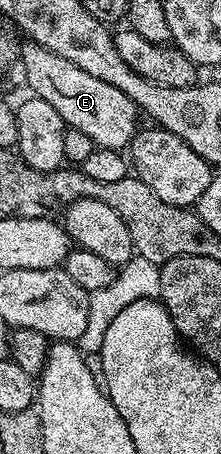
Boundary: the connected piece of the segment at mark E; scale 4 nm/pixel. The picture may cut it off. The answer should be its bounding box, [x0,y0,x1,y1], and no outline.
[22,43,141,151]

